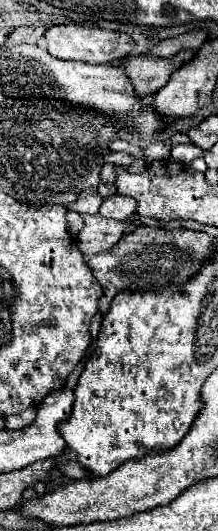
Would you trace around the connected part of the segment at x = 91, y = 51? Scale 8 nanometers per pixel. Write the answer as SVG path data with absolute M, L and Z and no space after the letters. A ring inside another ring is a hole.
M52 25L46 31L48 41L48 53L56 59L72 59L72 61L84 61L90 65L102 65L116 59L126 57L134 49L134 41L130 35L120 31L108 31L98 27L84 27L84 25Z

